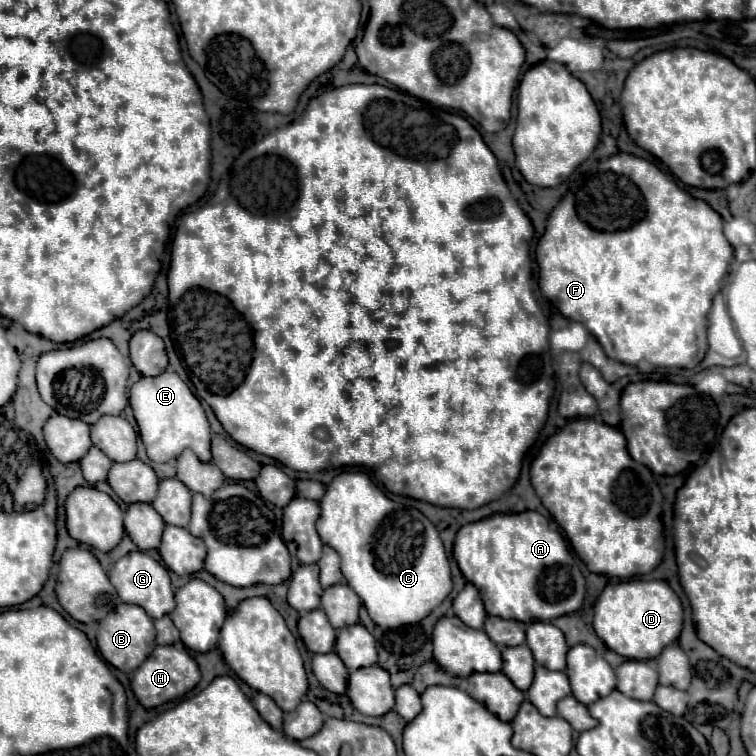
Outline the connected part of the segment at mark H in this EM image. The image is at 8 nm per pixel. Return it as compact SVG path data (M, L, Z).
M156 646L152 656L134 672L130 686L132 686L134 696L144 708L156 708L156 706L162 706L170 700L184 696L198 682L200 682L200 670L188 652L176 650L174 646Z

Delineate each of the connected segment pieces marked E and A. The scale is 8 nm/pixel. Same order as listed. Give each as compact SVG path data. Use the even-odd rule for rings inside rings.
M172 370L154 378L140 378L130 388L130 406L138 422L140 438L146 446L146 454L152 462L172 462L182 450L190 448L206 462L210 460L210 426L202 404L186 386L186 382Z
M524 510L518 514L492 514L484 520L464 524L454 540L454 558L464 578L472 582L482 596L484 608L490 616L518 620L518 622L546 622L566 614L574 614L584 600L586 584L574 556L570 554L562 534L538 512Z

